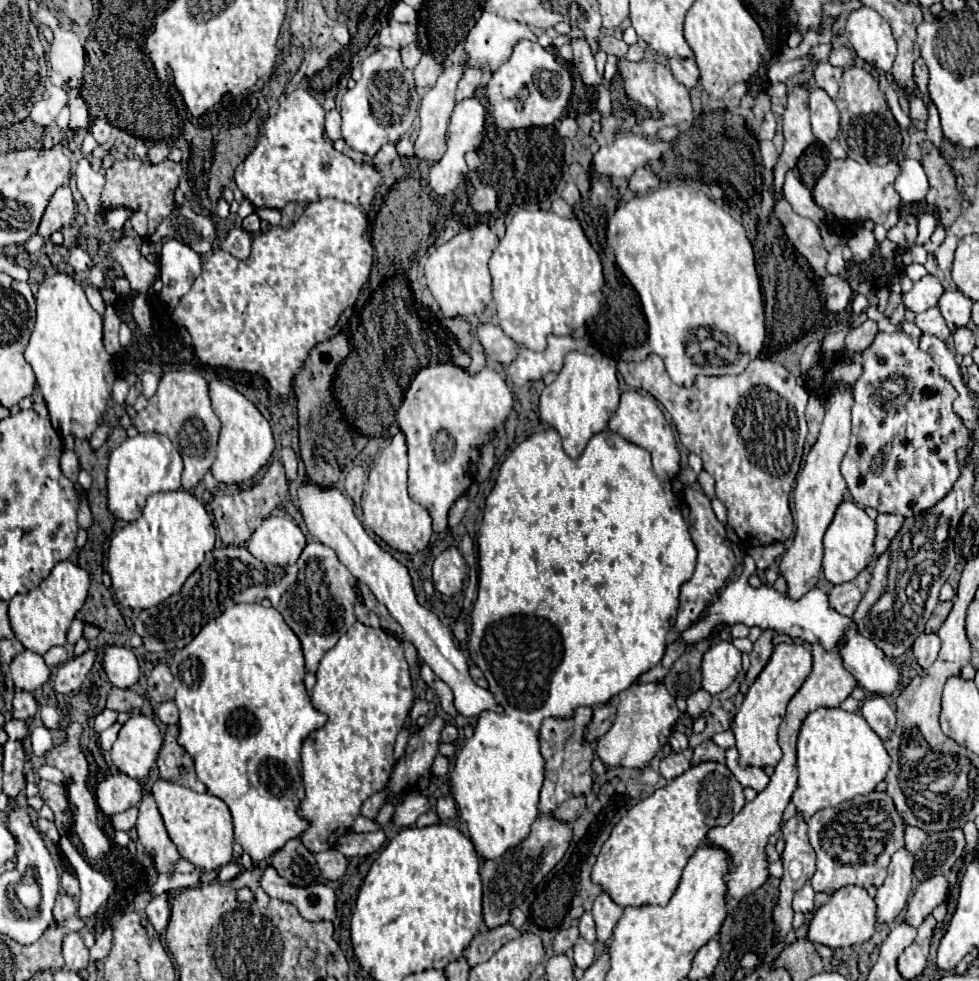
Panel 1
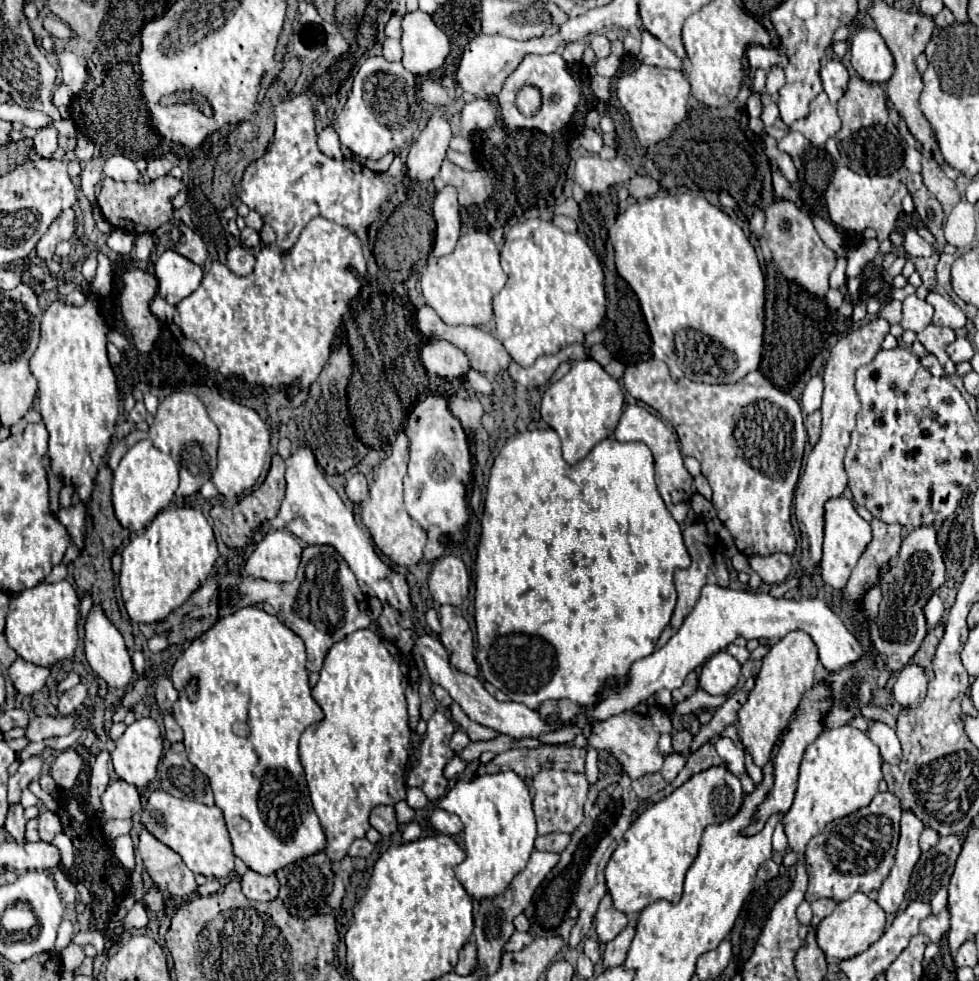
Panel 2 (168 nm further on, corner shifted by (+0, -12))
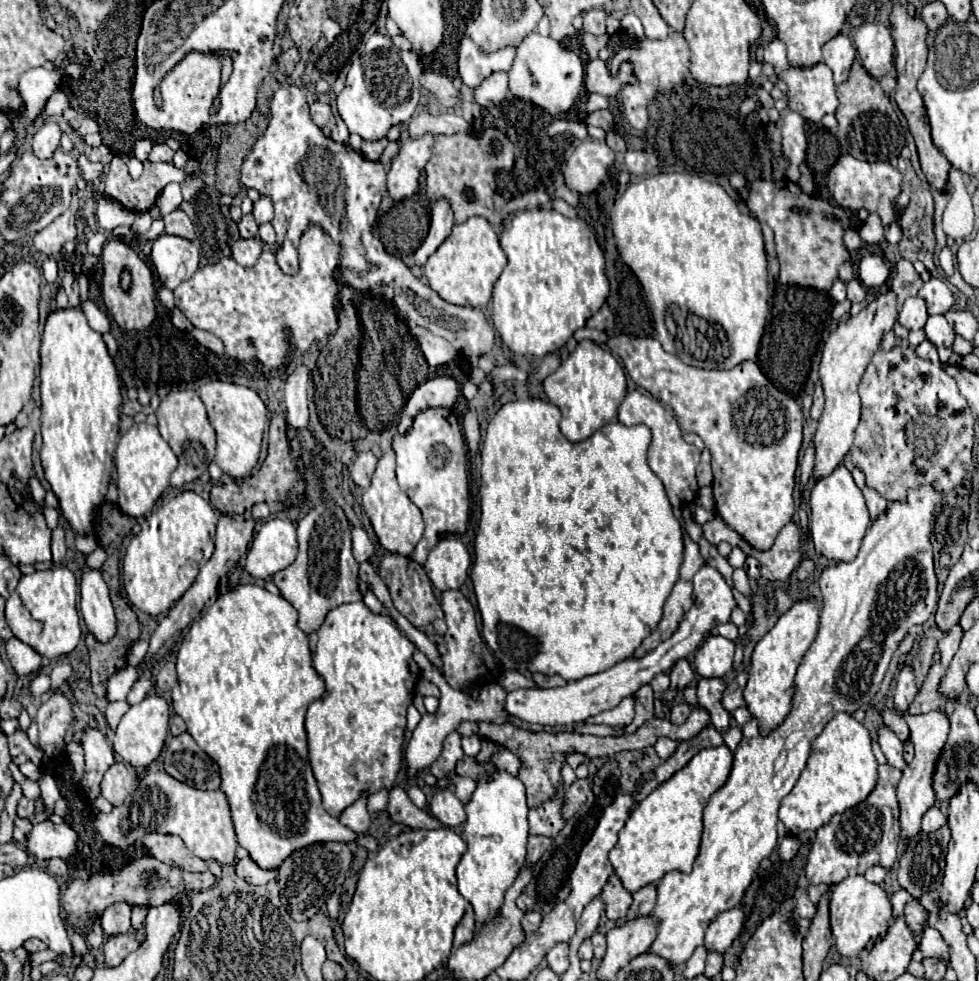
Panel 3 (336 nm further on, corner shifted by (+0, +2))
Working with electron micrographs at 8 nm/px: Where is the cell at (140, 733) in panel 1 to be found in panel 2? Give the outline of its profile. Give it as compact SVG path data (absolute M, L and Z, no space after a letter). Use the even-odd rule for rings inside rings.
M144 717L144 719L136 719L126 731L124 735L116 741L116 749L112 751L112 761L114 761L114 769L118 773L120 779L124 779L126 783L140 787L146 787L154 777L156 777L156 769L162 757L162 733L158 723L152 717Z

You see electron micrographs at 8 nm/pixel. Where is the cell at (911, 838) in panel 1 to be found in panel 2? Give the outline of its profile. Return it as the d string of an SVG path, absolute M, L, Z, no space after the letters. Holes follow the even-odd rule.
M926 827L926 829L922 831L922 835L920 835L920 849L922 849L922 851L932 849L932 847L938 843L938 839L940 839L940 835L936 835L936 831L932 831L930 827Z

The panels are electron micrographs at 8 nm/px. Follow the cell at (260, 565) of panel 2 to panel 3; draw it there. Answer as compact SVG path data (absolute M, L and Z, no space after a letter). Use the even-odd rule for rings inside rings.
M268 519L254 535L248 549L246 571L252 577L266 579L294 563L298 555L296 527L288 519Z

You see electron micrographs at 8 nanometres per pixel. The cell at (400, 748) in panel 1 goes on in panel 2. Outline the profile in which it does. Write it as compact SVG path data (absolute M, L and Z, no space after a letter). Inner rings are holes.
M378 805L370 813L370 825L380 835L392 835L396 829L400 829L400 823L396 821L396 811L390 805Z

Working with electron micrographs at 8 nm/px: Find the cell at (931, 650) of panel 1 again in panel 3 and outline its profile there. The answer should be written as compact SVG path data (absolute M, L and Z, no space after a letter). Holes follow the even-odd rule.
M904 665L898 673L898 679L896 679L896 693L894 693L896 711L906 715L906 709L912 703L912 699L916 697L916 693L918 693L918 687L916 687L914 669L910 665Z

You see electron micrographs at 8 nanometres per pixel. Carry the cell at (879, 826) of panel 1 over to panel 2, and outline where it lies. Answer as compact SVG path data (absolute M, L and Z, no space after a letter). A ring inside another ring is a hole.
M890 791L878 793L868 807L830 823L820 835L812 837L804 853L808 871L806 901L812 903L822 897L844 901L856 891L870 893L878 889L894 863L900 837L900 813L902 807L896 795Z

